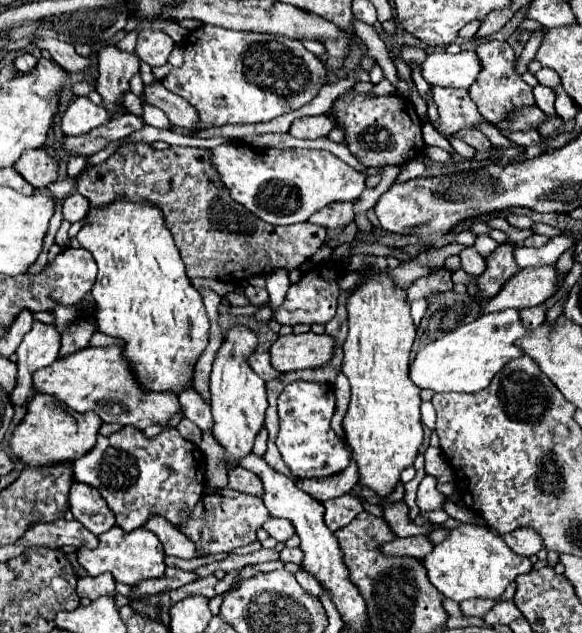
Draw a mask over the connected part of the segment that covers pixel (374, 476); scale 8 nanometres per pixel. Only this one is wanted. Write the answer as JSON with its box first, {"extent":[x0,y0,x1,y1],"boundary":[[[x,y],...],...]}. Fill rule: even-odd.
{"extent":[342,270,422,496],"boundary":[[[368,270],[362,286],[348,298],[348,338],[344,342],[344,362],[342,372],[350,380],[352,398],[348,412],[344,416],[346,440],[354,450],[354,458],[360,472],[360,482],[370,486],[376,494],[386,496],[400,480],[400,472],[412,466],[416,452],[422,444],[422,424],[420,424],[420,388],[410,380],[410,350],[414,344],[416,328],[410,318],[410,306],[406,302],[406,292],[394,288],[386,270]]]}

